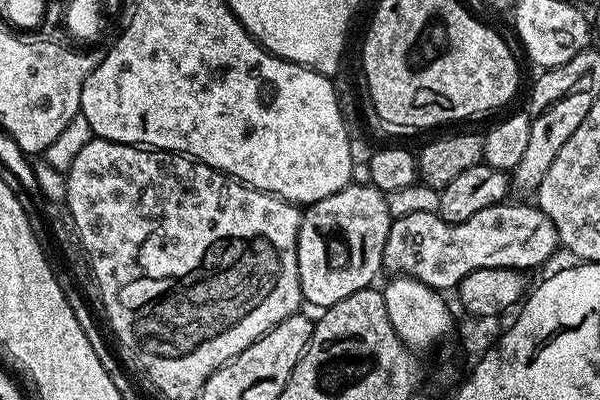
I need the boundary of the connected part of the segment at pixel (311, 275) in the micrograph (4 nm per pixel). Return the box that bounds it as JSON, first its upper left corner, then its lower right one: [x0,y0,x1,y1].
[298,183,392,307]

